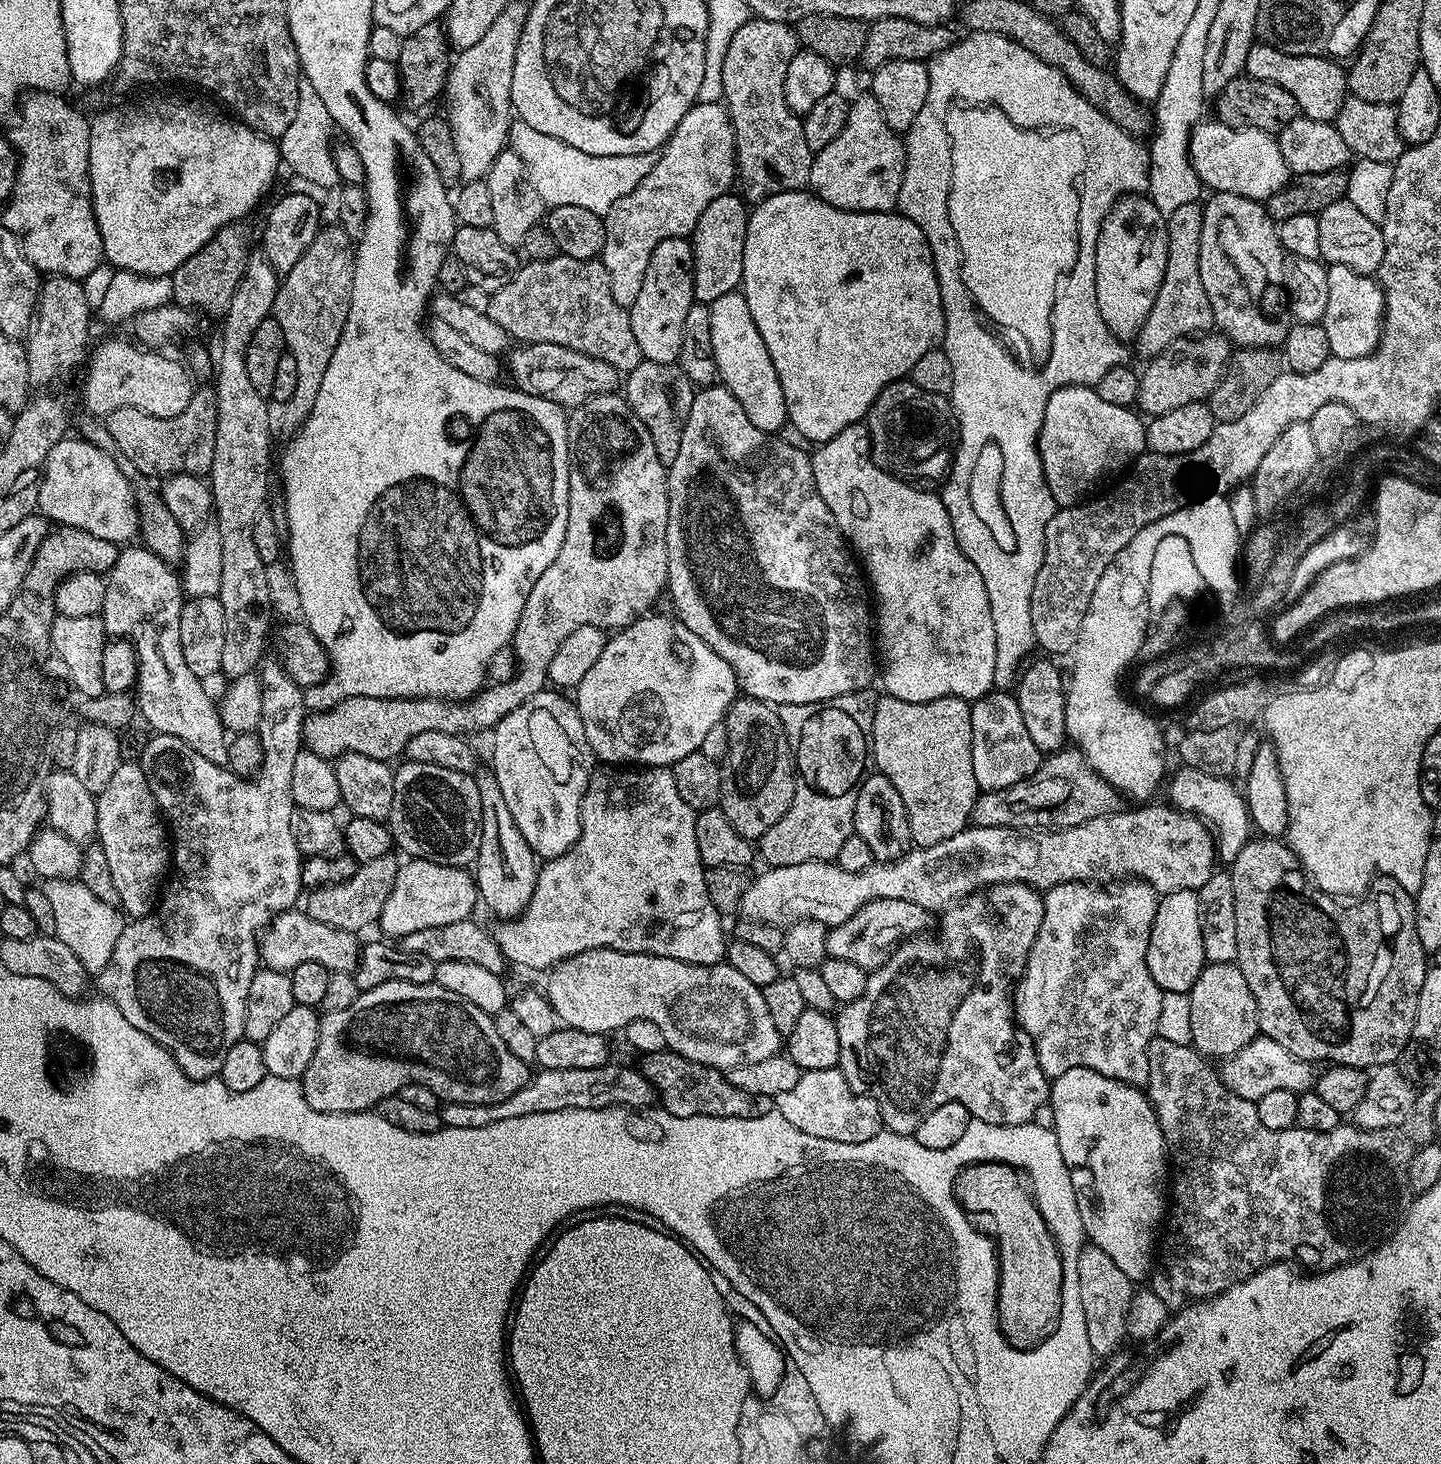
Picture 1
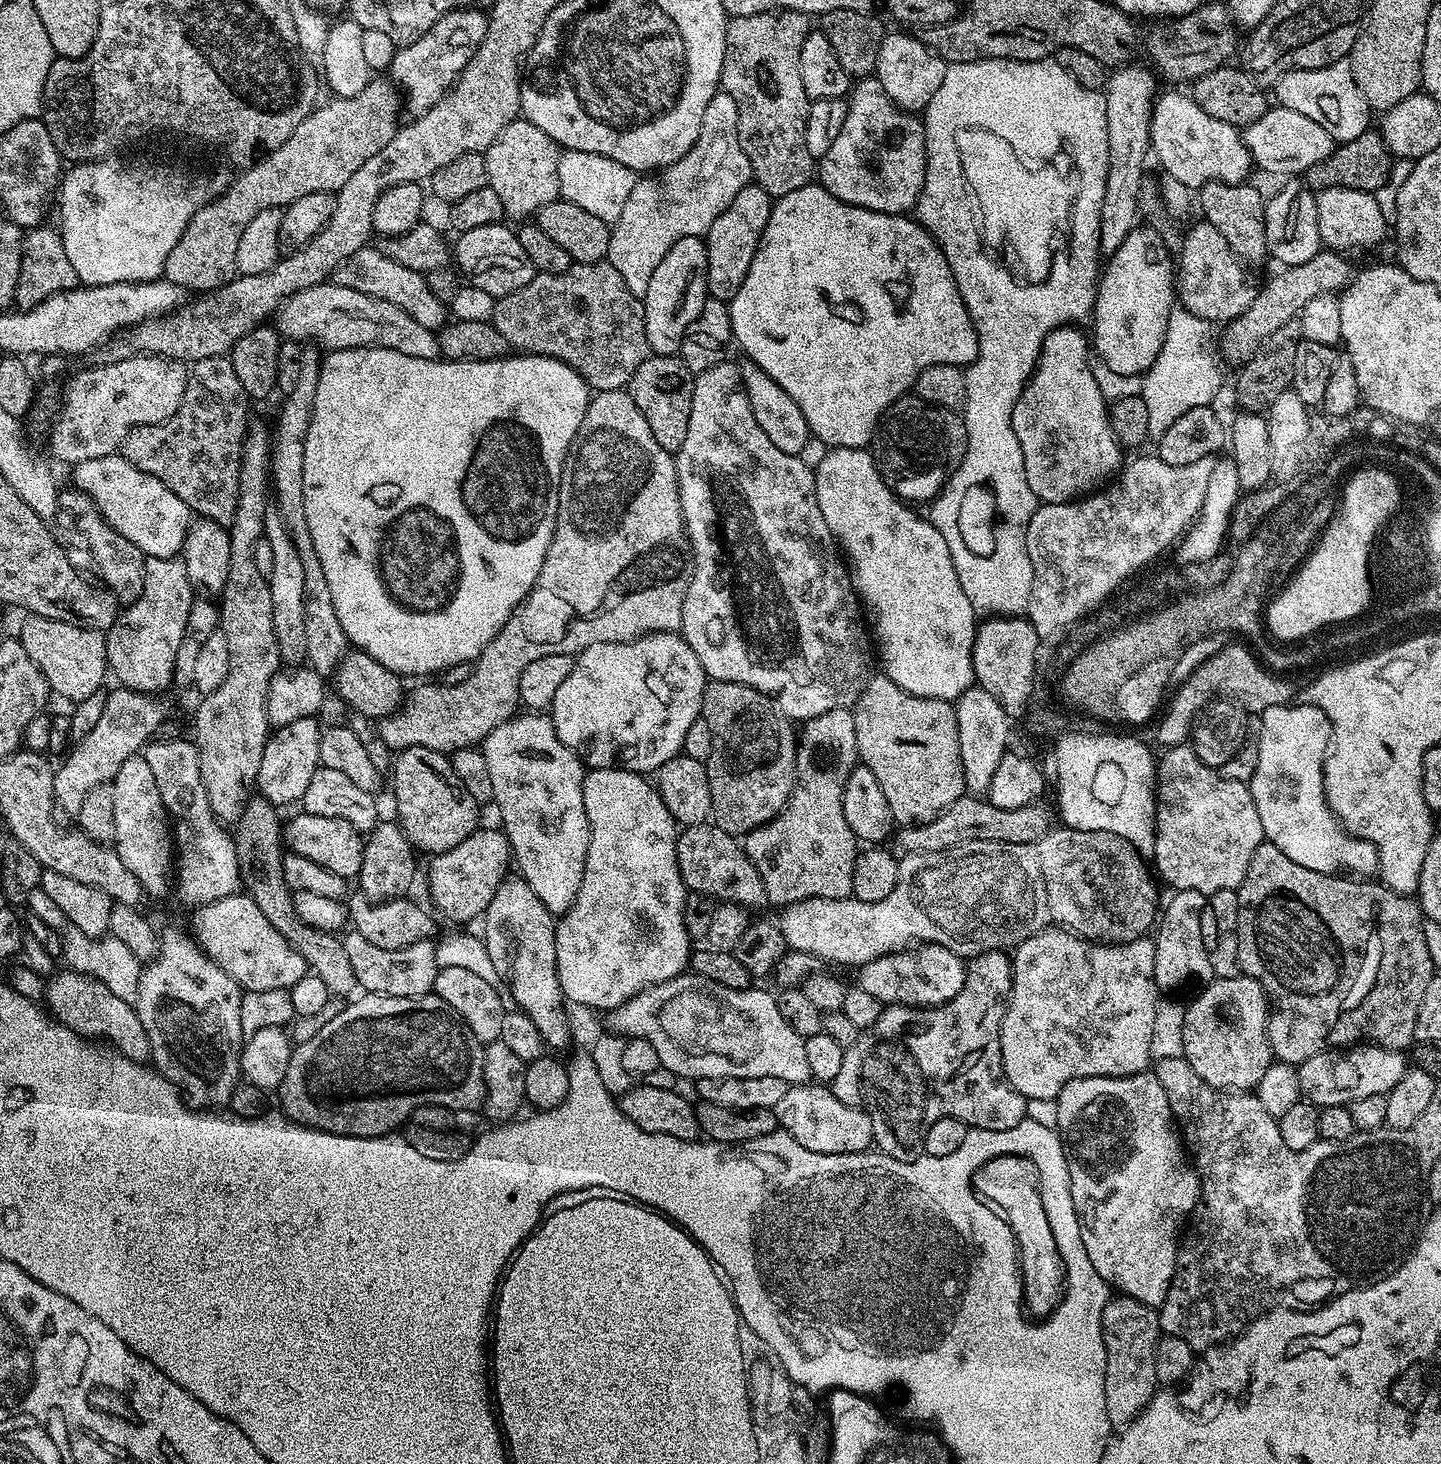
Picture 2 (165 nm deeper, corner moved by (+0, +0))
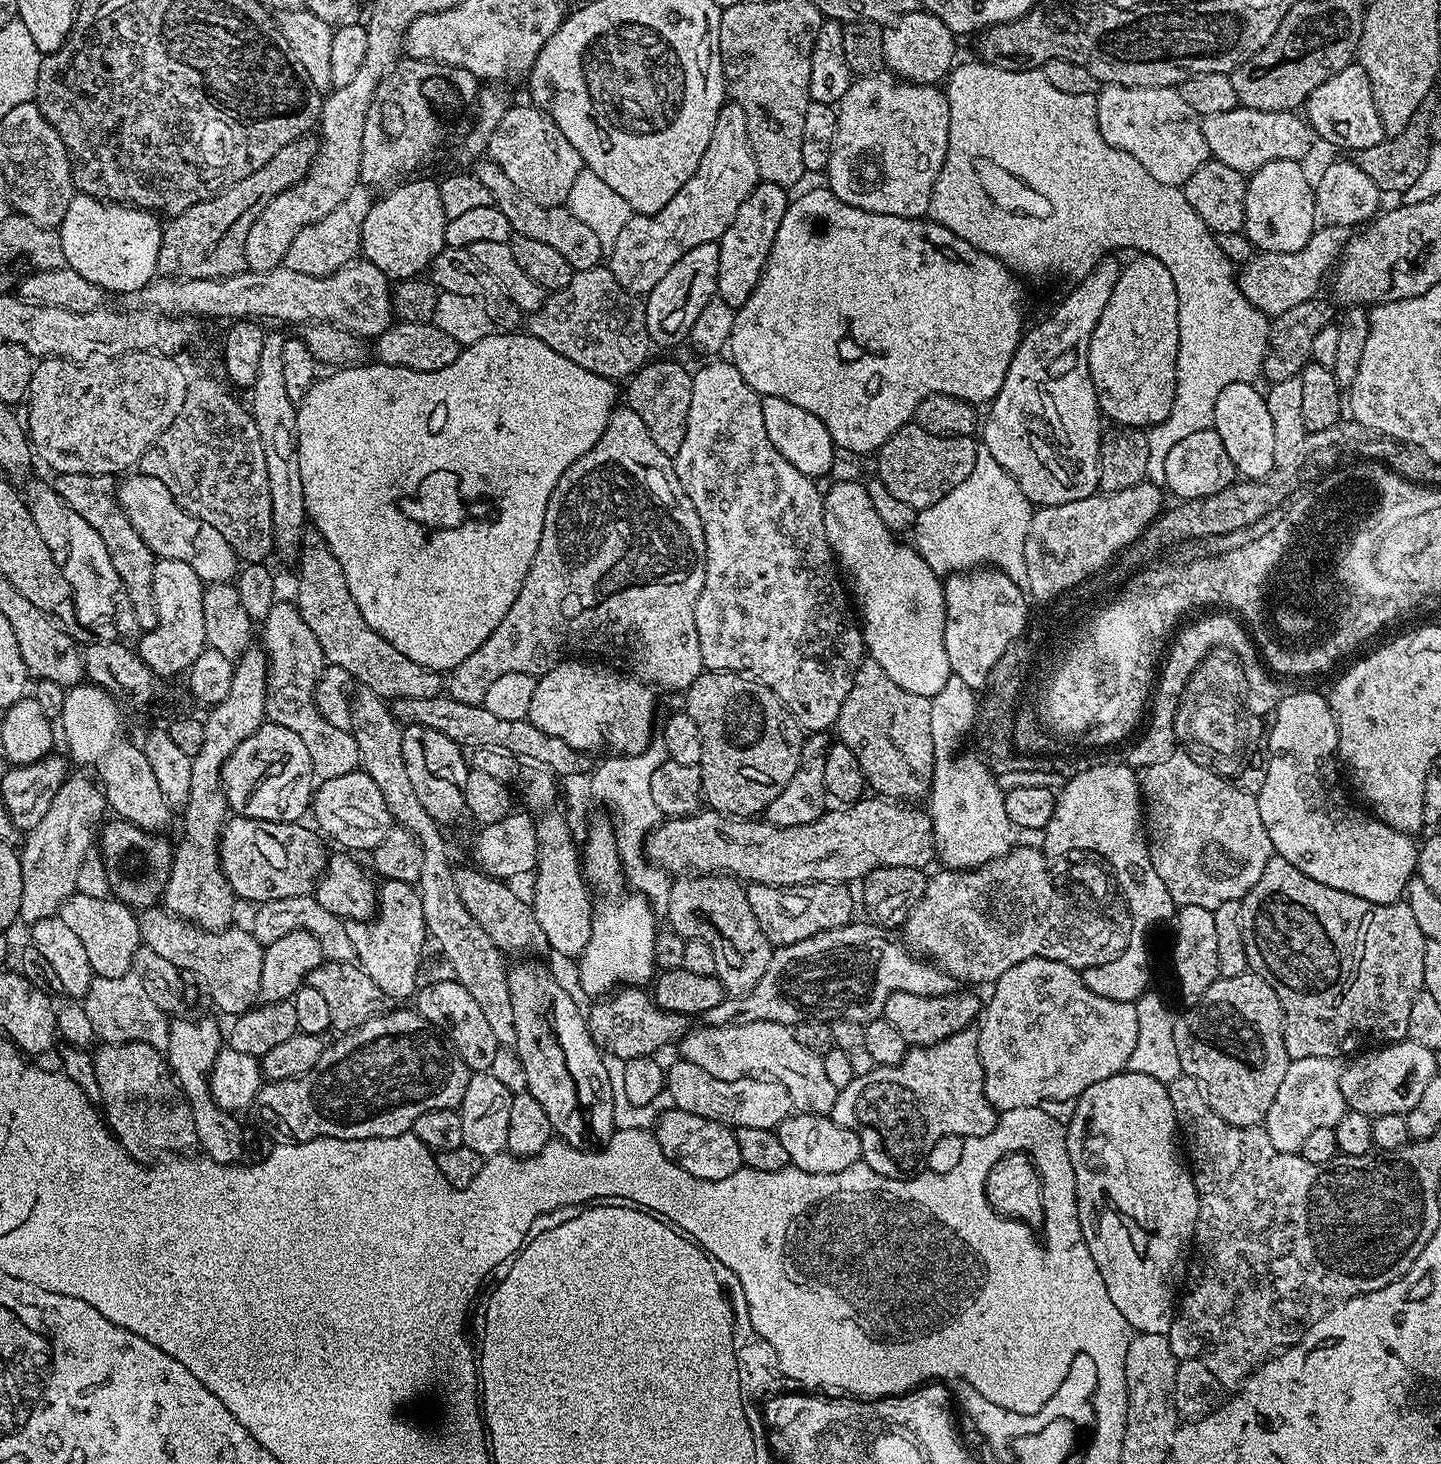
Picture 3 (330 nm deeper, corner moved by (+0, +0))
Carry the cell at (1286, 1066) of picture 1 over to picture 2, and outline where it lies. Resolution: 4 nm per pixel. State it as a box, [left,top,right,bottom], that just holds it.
[1298,1042,1410,1108]

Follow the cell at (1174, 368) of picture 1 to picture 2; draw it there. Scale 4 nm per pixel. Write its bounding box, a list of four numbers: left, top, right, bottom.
[1218,250,1354,366]

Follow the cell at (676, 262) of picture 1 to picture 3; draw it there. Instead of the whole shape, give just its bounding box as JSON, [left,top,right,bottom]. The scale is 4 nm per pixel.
[644,243,719,345]

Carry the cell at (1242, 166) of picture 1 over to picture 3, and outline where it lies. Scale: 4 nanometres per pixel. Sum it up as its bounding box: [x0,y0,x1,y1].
[1096,84,1210,186]

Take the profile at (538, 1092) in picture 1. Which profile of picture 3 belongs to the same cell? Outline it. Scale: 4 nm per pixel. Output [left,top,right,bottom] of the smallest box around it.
[654,1106,744,1178]

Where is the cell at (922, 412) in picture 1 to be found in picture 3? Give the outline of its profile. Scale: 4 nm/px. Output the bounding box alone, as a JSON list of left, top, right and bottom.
[875,422,978,510]

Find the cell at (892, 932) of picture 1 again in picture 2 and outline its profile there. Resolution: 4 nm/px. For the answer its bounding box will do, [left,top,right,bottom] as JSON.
[858,943,965,1008]

